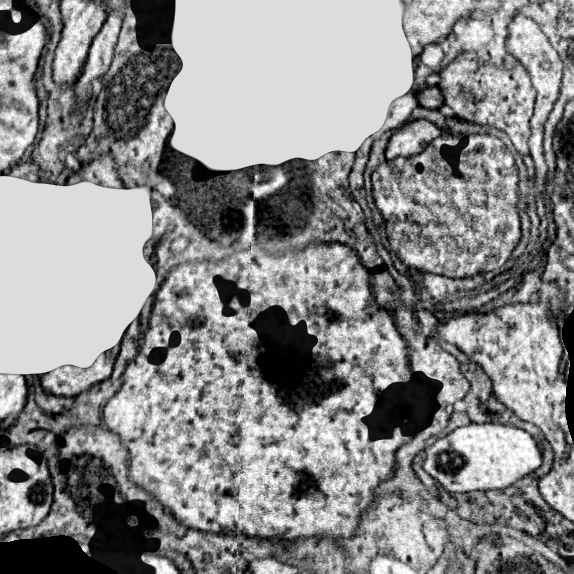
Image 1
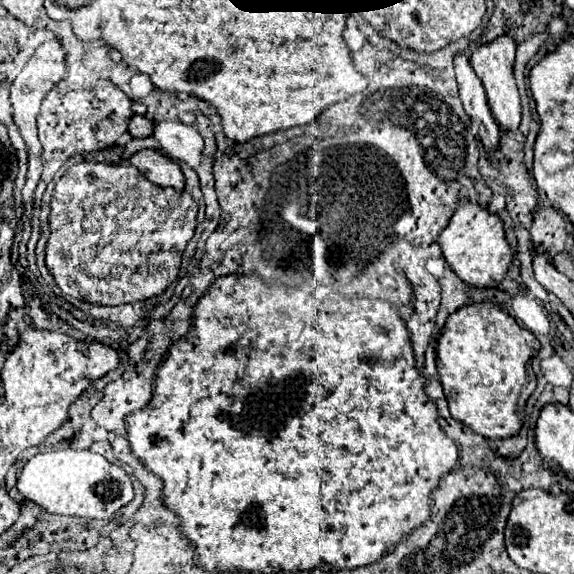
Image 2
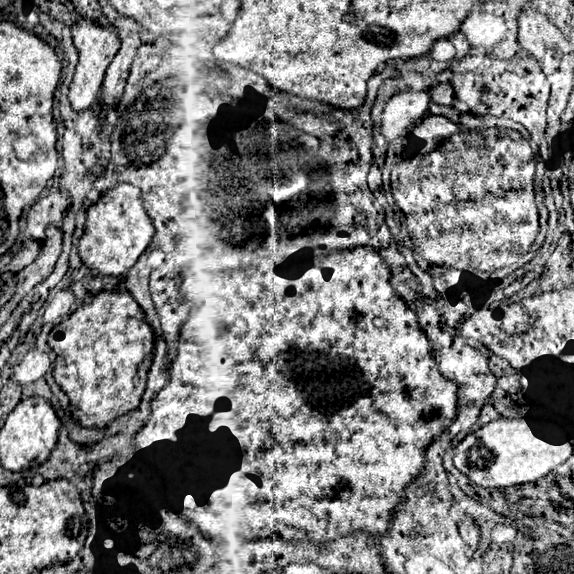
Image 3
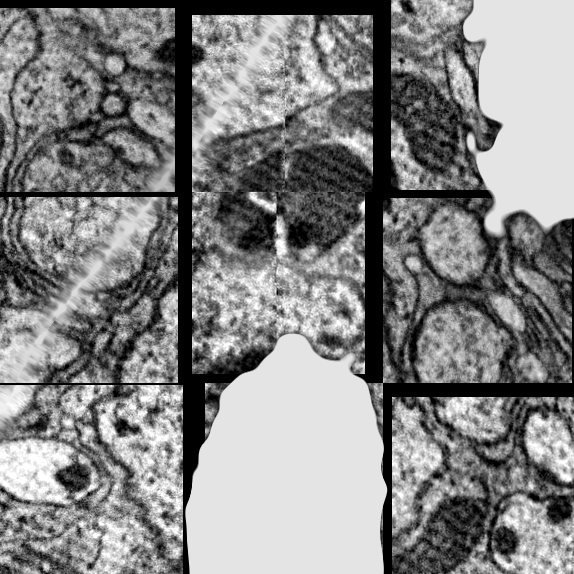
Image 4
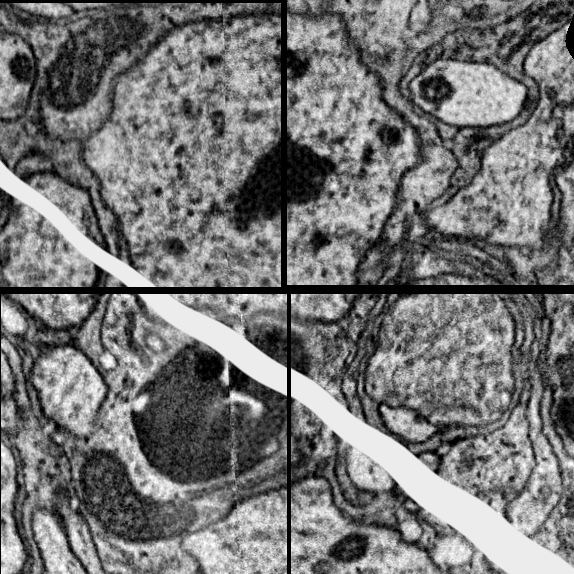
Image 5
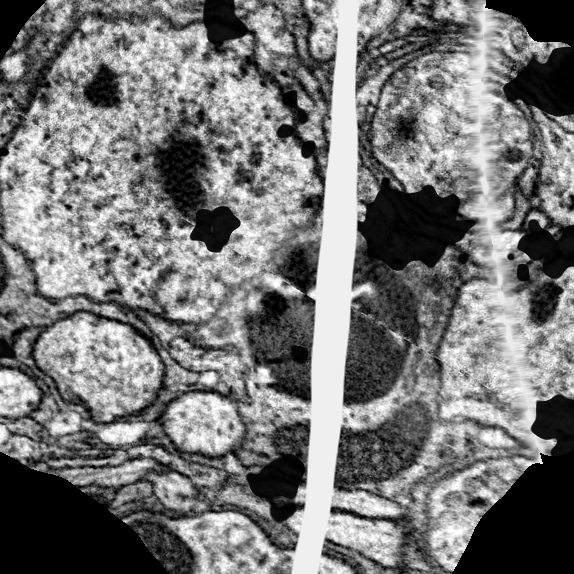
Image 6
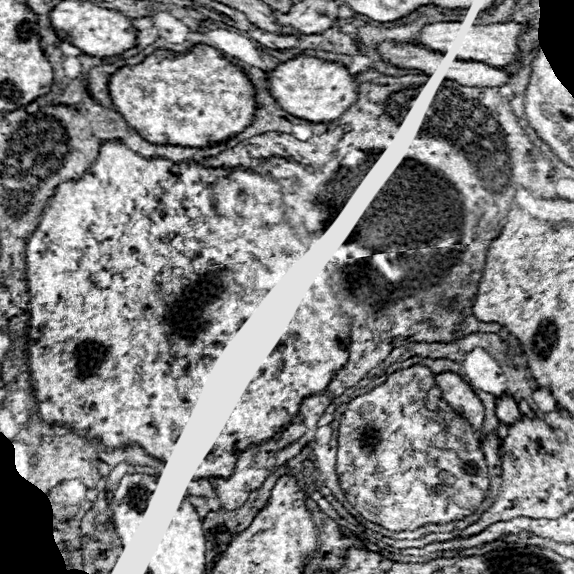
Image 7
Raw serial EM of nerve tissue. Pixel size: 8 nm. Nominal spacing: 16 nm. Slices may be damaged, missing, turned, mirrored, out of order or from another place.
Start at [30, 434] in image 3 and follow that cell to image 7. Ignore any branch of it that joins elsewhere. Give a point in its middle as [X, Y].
[98, 32]

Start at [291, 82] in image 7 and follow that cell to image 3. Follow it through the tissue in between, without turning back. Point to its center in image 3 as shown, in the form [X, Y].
[117, 230]

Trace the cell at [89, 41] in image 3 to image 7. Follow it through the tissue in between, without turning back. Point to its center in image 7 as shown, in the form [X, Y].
[493, 45]

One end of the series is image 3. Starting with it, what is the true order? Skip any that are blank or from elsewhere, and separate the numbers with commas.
3, 5, 1, 2, 4, 6, 7

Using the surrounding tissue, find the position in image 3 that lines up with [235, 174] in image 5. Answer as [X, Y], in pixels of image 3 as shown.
[285, 394]

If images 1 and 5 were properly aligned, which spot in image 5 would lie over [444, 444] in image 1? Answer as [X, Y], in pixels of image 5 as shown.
[432, 106]

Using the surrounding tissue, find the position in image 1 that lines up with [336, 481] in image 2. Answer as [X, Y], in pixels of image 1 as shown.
[223, 446]

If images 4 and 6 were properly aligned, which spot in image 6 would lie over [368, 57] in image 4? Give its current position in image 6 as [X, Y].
[456, 465]

